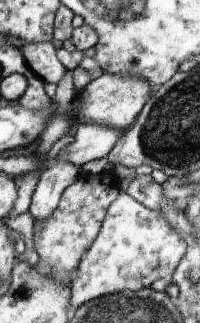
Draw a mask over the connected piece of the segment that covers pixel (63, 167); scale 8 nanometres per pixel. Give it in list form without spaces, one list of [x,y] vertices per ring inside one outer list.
[[[57,157],[57,161],[58,165],[41,171],[40,179],[33,191],[29,212],[35,218],[35,222],[47,220],[57,210],[65,188],[82,175],[80,168],[65,158]]]

